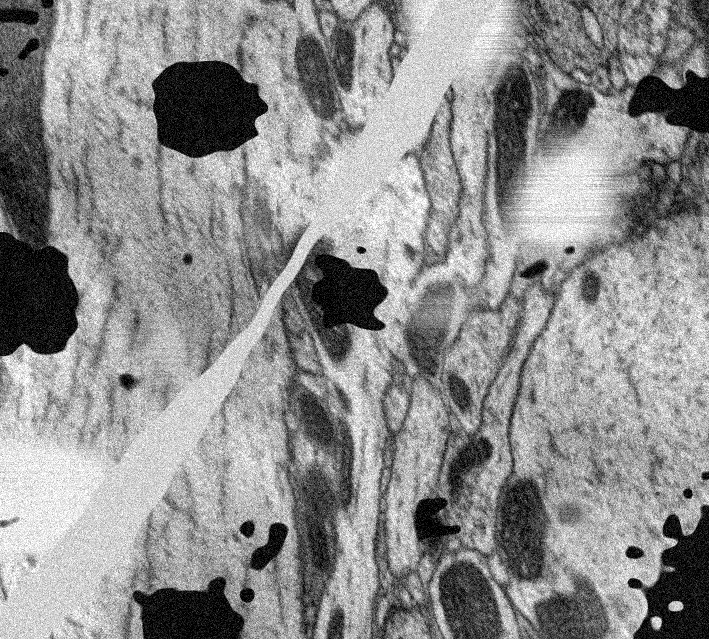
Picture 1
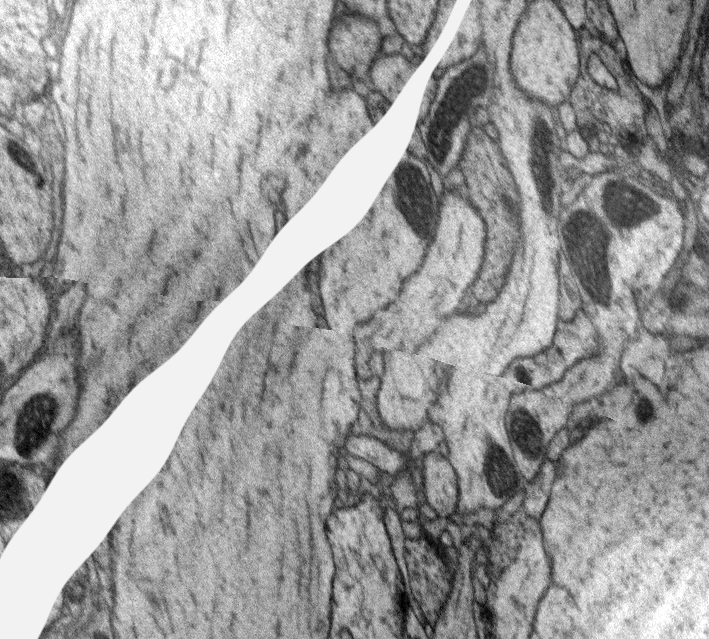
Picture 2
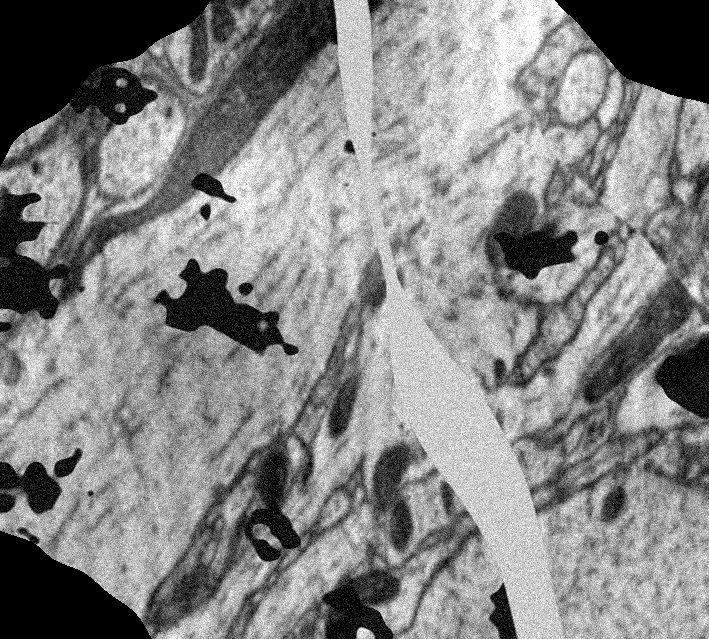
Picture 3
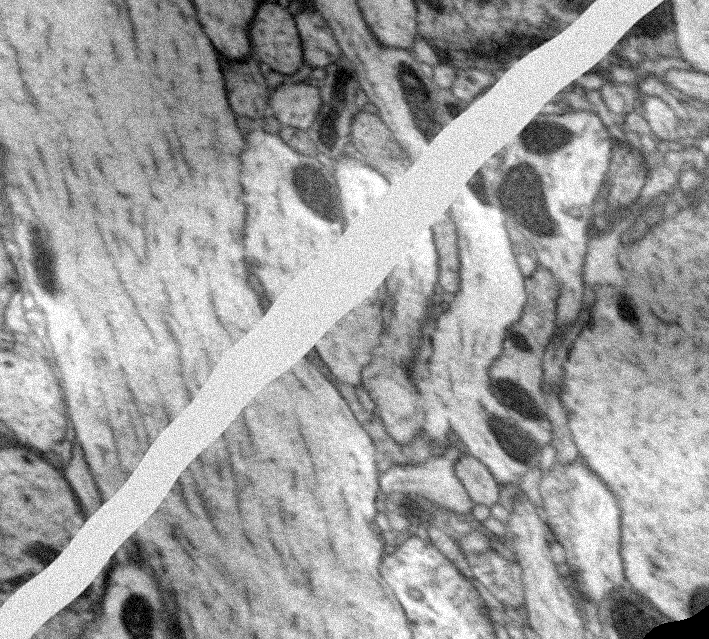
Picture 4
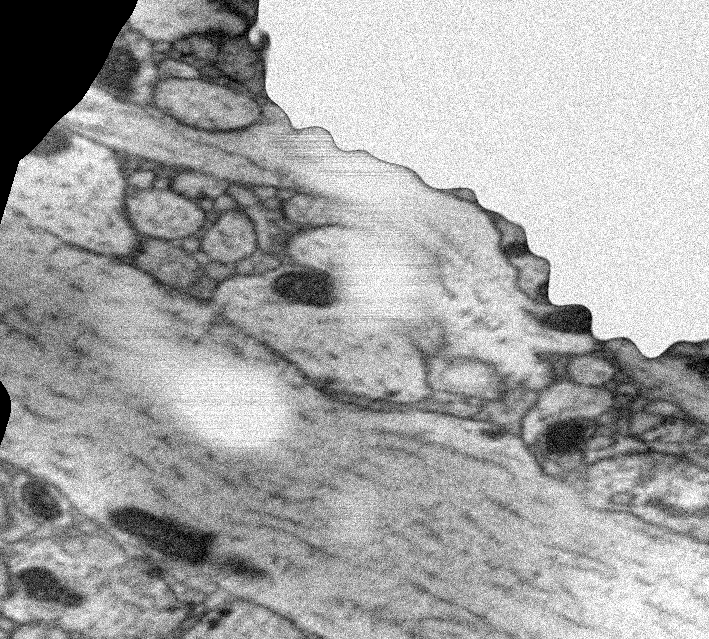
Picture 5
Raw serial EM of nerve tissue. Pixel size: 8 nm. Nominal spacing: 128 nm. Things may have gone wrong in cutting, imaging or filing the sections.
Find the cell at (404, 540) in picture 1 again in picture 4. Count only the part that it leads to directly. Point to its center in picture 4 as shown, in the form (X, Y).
(553, 613)

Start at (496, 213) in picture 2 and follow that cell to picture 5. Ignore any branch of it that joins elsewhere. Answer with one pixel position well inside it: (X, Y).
(307, 209)

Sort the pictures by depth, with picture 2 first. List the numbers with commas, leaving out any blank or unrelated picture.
2, 4, 5, 3, 1

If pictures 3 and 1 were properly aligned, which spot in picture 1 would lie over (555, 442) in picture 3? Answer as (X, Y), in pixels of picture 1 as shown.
(511, 293)

